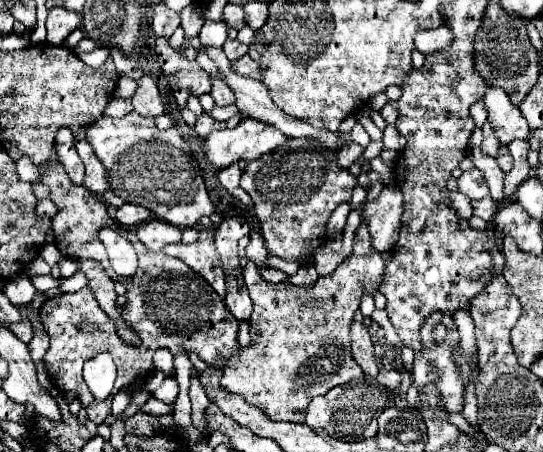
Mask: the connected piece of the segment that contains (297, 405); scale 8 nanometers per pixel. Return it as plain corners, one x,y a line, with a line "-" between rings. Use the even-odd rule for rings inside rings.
362,224
354,238
354,252
344,260
342,266
332,276
320,278
314,286
294,288
292,284
272,284
262,280
254,262
244,266
244,282
254,302
254,312
250,318
252,344
230,356
224,368
220,386
242,396
250,406
260,408
274,422
304,422
306,408
314,396
324,396
334,386
346,384
352,378
360,378
364,372
350,356
350,324
352,316
360,306
362,294
374,294
382,284
384,260
370,246
370,234
366,224

